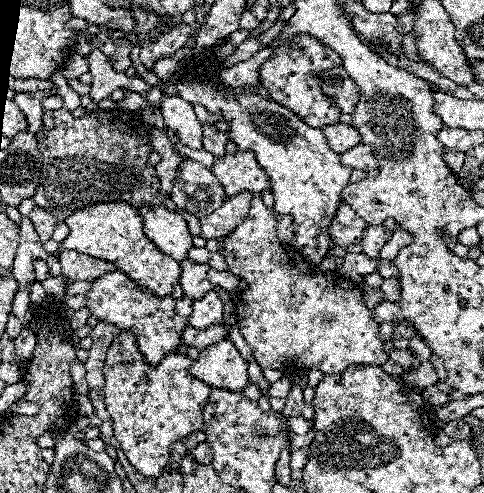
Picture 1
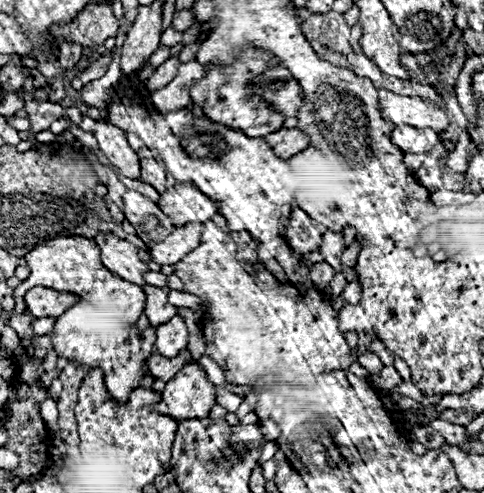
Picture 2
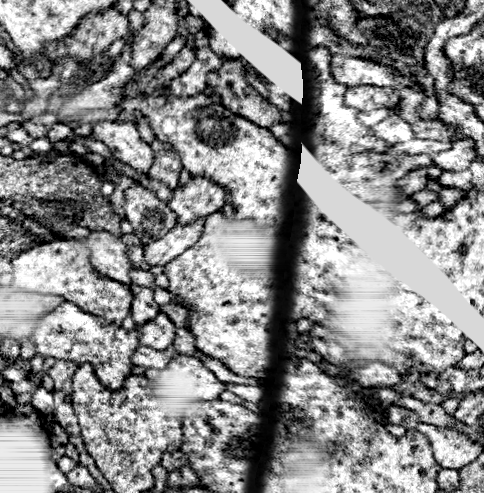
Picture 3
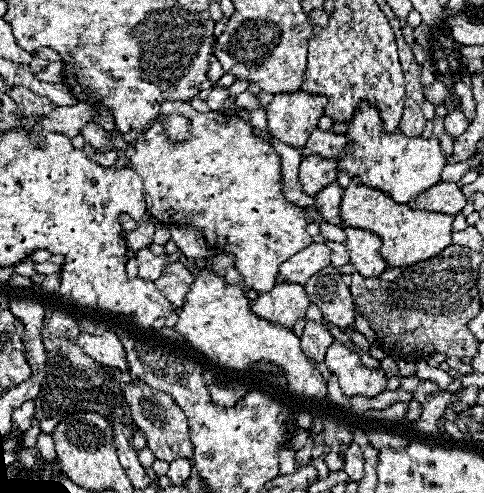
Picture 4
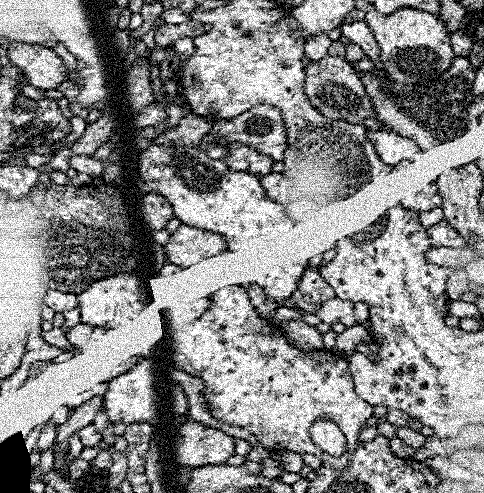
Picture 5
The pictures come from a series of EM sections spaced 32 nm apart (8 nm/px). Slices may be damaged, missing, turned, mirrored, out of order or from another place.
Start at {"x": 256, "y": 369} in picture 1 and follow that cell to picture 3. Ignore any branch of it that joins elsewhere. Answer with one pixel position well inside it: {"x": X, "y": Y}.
{"x": 252, "y": 394}

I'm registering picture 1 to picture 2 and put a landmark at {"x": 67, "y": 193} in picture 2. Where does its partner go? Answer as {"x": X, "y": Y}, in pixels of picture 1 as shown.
{"x": 119, "y": 160}

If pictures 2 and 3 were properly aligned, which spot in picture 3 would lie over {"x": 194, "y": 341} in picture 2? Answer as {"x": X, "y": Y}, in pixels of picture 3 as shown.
{"x": 183, "y": 335}

